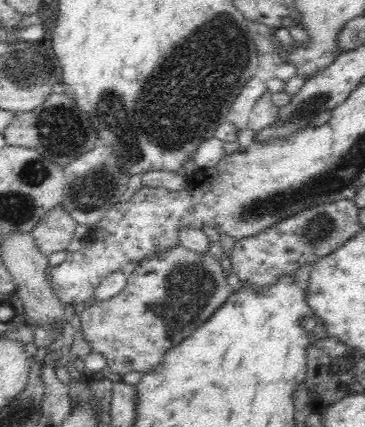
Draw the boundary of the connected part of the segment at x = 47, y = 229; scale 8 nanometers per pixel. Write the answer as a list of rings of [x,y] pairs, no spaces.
[[[63,206],[53,208],[30,232],[39,250],[48,256],[65,250],[74,236],[77,222]]]

